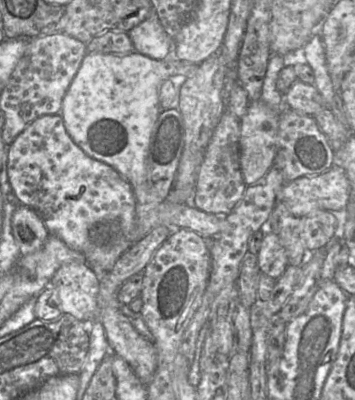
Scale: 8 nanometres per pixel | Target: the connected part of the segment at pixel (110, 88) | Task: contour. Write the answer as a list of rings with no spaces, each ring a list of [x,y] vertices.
[[[136,51],[128,54],[87,53],[62,100],[60,115],[68,135],[77,146],[91,158],[114,168],[130,183],[136,200],[137,240],[157,226],[180,227],[197,232],[203,238],[213,237],[224,229],[225,216],[207,213],[194,206],[160,200],[148,179],[146,159],[150,138],[161,112],[159,90],[162,82],[168,78],[166,61],[154,60]]]

